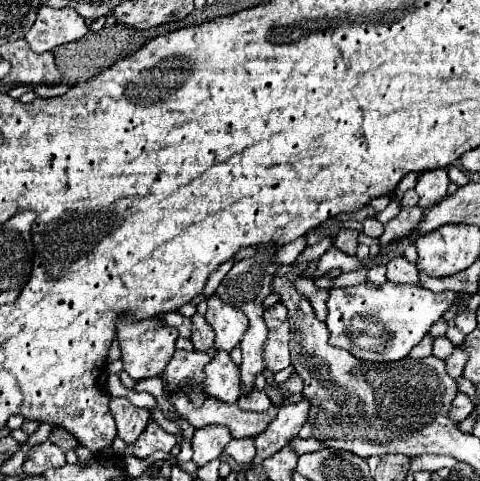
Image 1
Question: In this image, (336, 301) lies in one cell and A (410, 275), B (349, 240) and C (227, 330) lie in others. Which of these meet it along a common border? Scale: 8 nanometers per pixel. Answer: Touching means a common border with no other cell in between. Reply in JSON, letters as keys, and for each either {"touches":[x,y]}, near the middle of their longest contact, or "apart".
{"A":{"touches":[403,284]},"B":"apart","C":"apart"}

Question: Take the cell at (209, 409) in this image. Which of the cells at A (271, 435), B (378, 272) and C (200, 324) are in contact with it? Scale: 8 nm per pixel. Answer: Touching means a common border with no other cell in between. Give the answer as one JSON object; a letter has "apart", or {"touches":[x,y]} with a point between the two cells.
{"A":{"touches":[268,424]},"B":"apart","C":"apart"}

